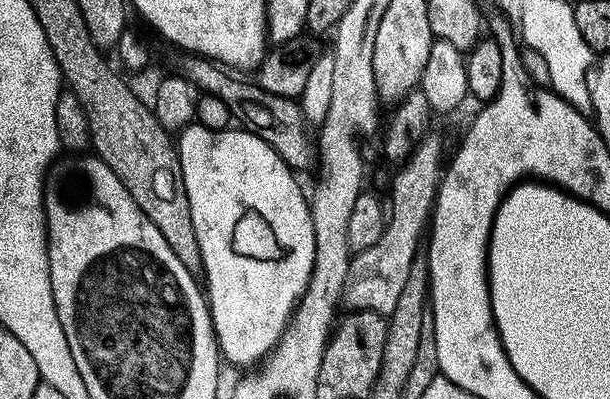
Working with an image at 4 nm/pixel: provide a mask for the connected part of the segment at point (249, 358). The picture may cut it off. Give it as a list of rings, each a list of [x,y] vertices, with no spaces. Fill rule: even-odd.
[[[189,124],[179,131],[178,151],[190,215],[201,250],[202,278],[208,281],[206,301],[216,345],[227,365],[229,362],[232,366],[255,367],[255,362],[263,363],[276,349],[312,278],[316,237],[306,190],[304,194],[292,167],[285,164],[266,140],[243,128],[211,130]]]

